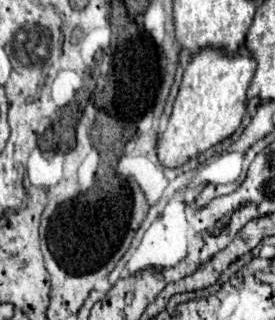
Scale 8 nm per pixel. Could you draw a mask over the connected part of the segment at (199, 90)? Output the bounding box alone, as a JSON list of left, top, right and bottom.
[158,47,256,167]

